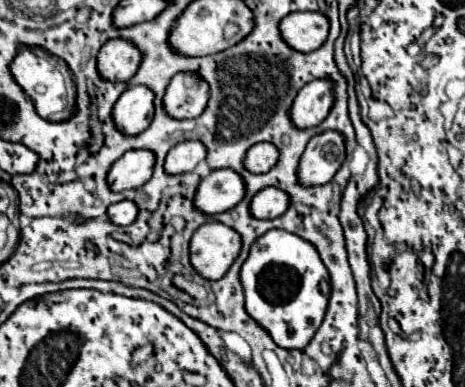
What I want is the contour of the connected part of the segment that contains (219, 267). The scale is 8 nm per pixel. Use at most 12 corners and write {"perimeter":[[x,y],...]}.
{"perimeter":[[200,225],[190,263],[210,281],[220,279],[242,249],[232,227]]}

